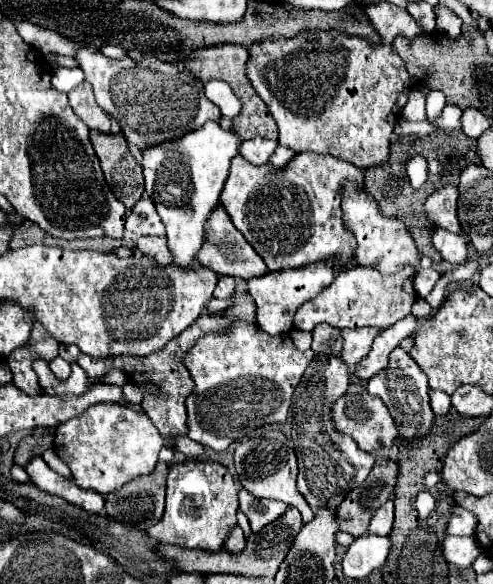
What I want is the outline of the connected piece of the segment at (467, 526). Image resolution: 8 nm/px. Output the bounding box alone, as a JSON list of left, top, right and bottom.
[446,505,476,536]

